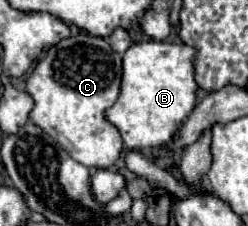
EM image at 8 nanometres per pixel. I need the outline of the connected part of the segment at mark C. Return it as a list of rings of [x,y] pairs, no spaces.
[[[79,32],[77,36],[65,38],[53,48],[47,50],[45,58],[33,68],[25,82],[25,92],[33,98],[35,106],[29,112],[29,118],[33,124],[37,124],[45,134],[49,134],[57,144],[77,162],[81,162],[87,168],[109,168],[115,164],[123,150],[123,140],[119,130],[105,120],[105,110],[113,106],[113,102],[119,96],[119,84],[121,84],[121,54],[113,52],[111,46],[105,42],[105,38],[91,36],[85,32]]]

